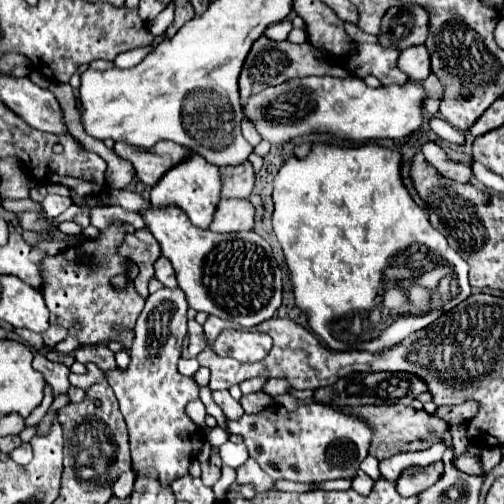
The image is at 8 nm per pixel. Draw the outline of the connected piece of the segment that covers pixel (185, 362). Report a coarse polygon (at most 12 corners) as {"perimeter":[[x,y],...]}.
{"perimeter":[[183,359],[178,362],[178,371],[193,377],[200,367],[197,359]]}

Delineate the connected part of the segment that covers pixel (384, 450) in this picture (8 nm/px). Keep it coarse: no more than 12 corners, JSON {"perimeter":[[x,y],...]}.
{"perimeter":[[412,406],[344,408],[374,426],[384,460],[442,442],[450,424]]}

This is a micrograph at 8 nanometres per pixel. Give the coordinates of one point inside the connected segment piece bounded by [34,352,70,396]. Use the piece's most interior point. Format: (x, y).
(56, 374)

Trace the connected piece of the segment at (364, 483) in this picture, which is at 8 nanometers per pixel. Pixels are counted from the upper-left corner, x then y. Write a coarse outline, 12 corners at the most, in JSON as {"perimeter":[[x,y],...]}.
{"perimeter":[[362,470],[352,478],[352,488],[362,496],[372,492],[374,480]]}

